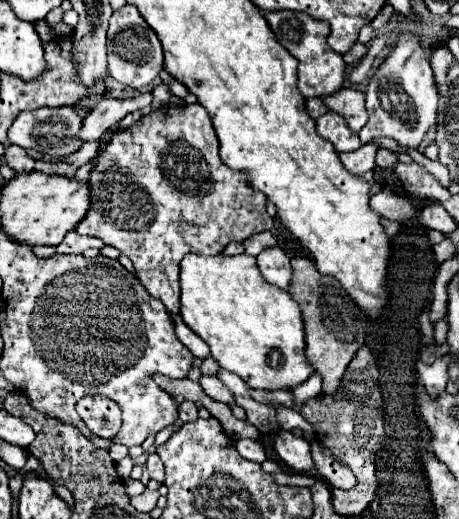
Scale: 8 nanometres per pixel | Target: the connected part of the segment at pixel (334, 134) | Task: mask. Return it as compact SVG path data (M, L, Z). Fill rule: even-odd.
M326 112L316 120L318 134L326 140L330 140L336 148L336 152L352 152L362 146L360 138L356 132L348 128L348 124L336 114L336 112Z

